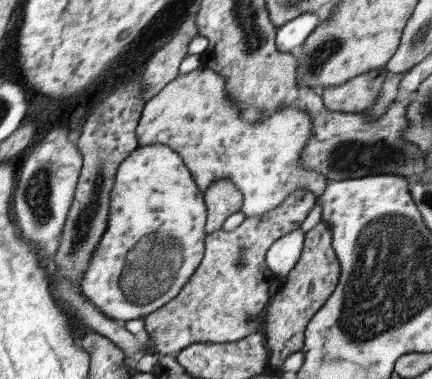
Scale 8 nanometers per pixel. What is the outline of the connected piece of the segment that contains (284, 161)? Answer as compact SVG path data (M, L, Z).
M202 66L174 78L165 88L153 95L145 103L140 116L136 137L140 146L163 144L170 146L190 170L194 182L205 192L209 184L221 178L231 180L243 196L241 212L245 217L257 216L272 211L297 189L309 189L315 196L325 192L325 186L330 180L315 170L301 165L301 152L313 136L313 117L299 107L279 107L275 113L265 117L263 121L249 121L241 117L241 109L227 98L225 77Z

